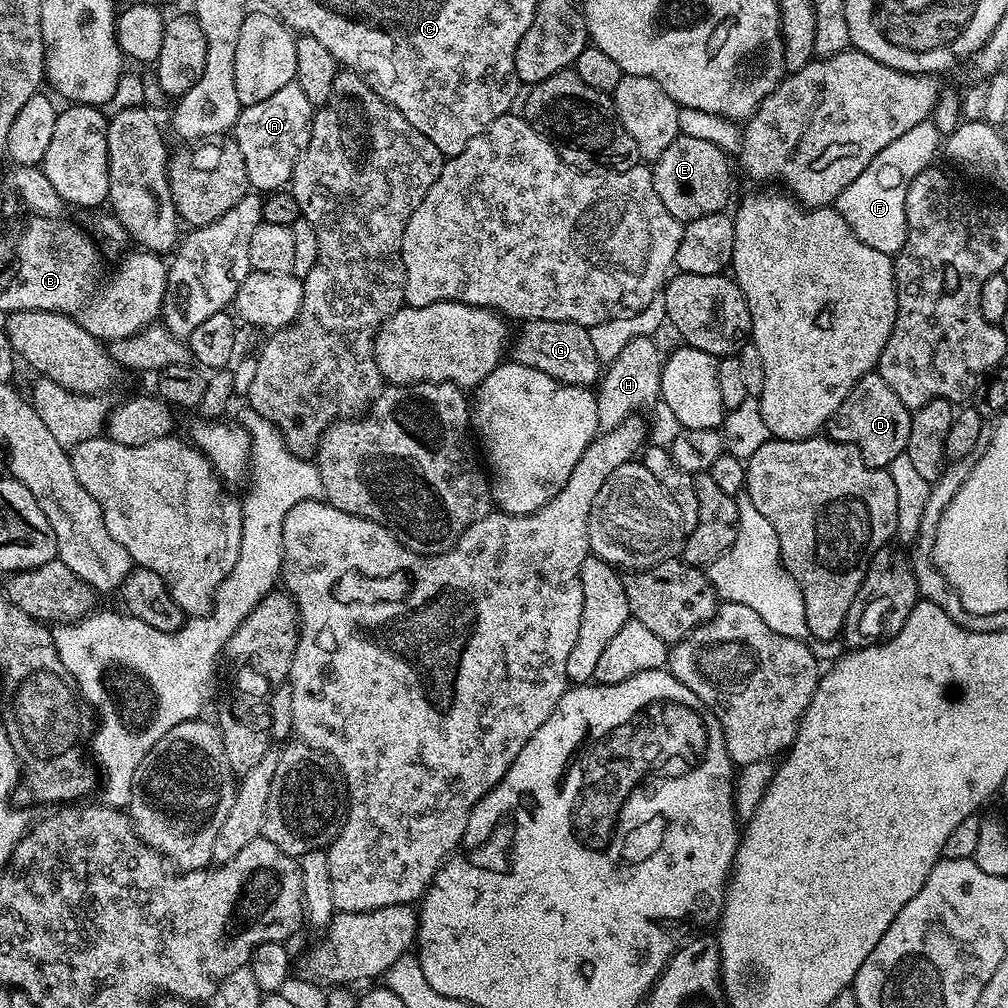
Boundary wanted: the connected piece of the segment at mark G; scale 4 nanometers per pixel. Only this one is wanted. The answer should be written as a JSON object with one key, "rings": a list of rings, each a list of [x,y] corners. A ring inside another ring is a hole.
{"rings":[[[529,320],[519,325],[520,333],[515,333],[510,344],[510,356],[522,366],[542,370],[563,384],[586,388],[595,385],[602,375],[602,365],[598,354],[594,354],[594,345],[590,343],[587,328],[574,322],[557,320]]]}

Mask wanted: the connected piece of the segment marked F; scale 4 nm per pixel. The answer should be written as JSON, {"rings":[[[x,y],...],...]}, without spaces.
{"rings":[[[926,119],[918,126],[906,130],[902,138],[894,138],[882,154],[878,154],[842,190],[842,194],[835,202],[835,209],[840,217],[850,226],[850,230],[866,246],[874,246],[874,250],[882,250],[882,254],[895,257],[902,250],[908,233],[906,222],[906,190],[910,190],[910,182],[922,174],[922,170],[933,163],[932,160],[942,148],[942,134],[938,131],[931,119]]]}

